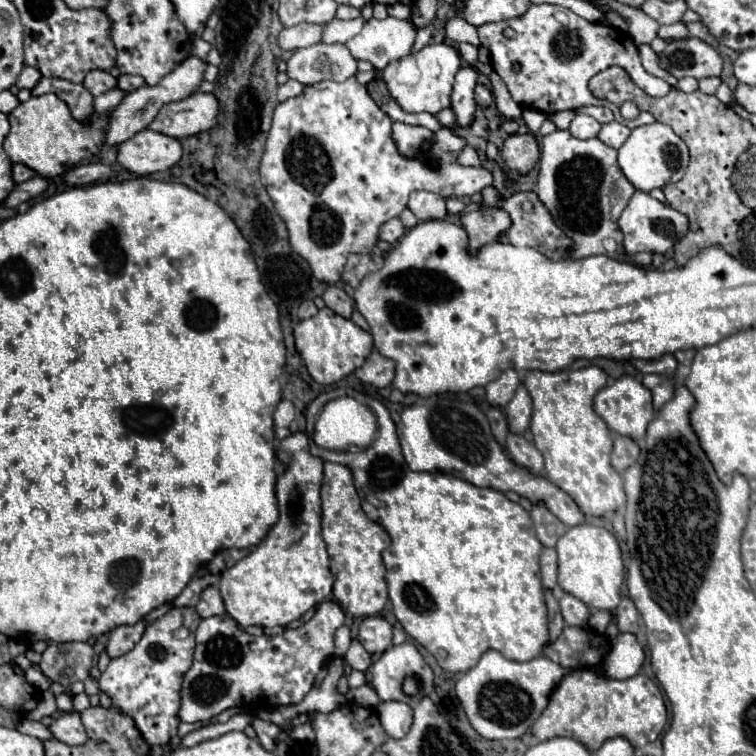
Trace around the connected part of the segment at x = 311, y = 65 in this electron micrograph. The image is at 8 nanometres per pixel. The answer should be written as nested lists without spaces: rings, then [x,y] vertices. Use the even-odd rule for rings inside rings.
[[[316,43],[306,49],[294,51],[288,59],[288,77],[302,85],[314,85],[320,81],[346,81],[356,75],[356,59],[346,45]]]

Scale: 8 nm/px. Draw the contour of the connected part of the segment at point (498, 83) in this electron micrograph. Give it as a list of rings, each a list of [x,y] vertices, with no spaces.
[[[492,71],[490,75],[490,83],[492,83],[492,93],[494,93],[494,103],[498,107],[498,111],[506,117],[506,119],[522,119],[522,107],[518,107],[518,103],[514,103],[514,99],[510,97],[510,93],[506,91],[506,85],[502,83],[502,79]]]

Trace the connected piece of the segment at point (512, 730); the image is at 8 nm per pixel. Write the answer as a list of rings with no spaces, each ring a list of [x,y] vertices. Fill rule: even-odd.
[[[490,649],[480,657],[476,667],[460,677],[456,683],[456,695],[468,721],[484,739],[516,739],[522,737],[540,717],[548,705],[550,693],[566,673],[570,673],[566,667],[558,667],[558,663],[546,659],[544,655],[516,663]]]

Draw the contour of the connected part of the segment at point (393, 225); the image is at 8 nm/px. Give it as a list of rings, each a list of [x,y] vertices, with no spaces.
[[[398,217],[386,221],[386,223],[380,227],[380,239],[388,241],[388,243],[396,243],[404,233],[406,233],[406,227],[402,225],[402,221],[400,221]]]

